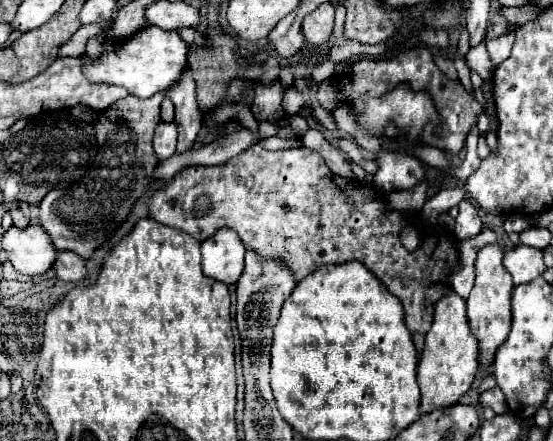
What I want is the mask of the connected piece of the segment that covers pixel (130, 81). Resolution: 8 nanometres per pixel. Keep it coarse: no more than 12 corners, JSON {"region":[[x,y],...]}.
{"region":[[146,27],[84,59],[92,81],[148,99],[180,81],[192,47]]}

